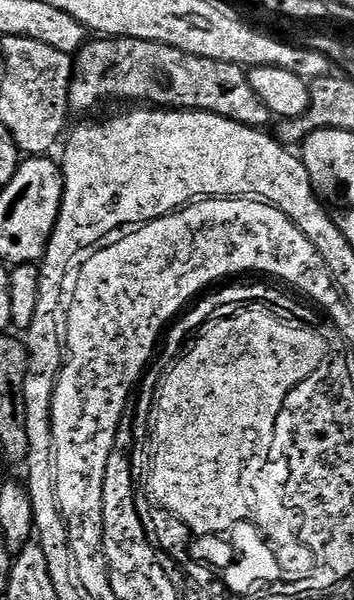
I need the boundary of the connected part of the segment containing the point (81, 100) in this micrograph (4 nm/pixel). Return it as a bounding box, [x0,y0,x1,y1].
[70,37,273,130]

